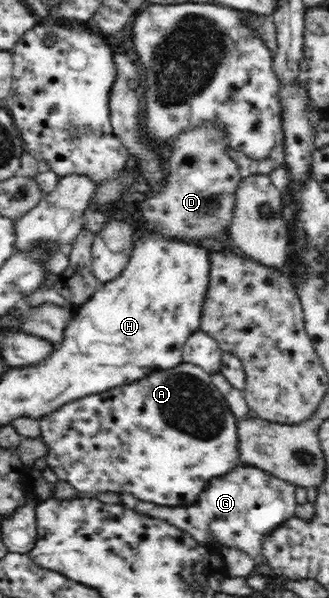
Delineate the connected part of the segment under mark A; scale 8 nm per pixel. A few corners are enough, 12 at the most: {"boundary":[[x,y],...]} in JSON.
{"boundary":[[200,366],[38,423],[76,497],[176,507],[241,465]]}

